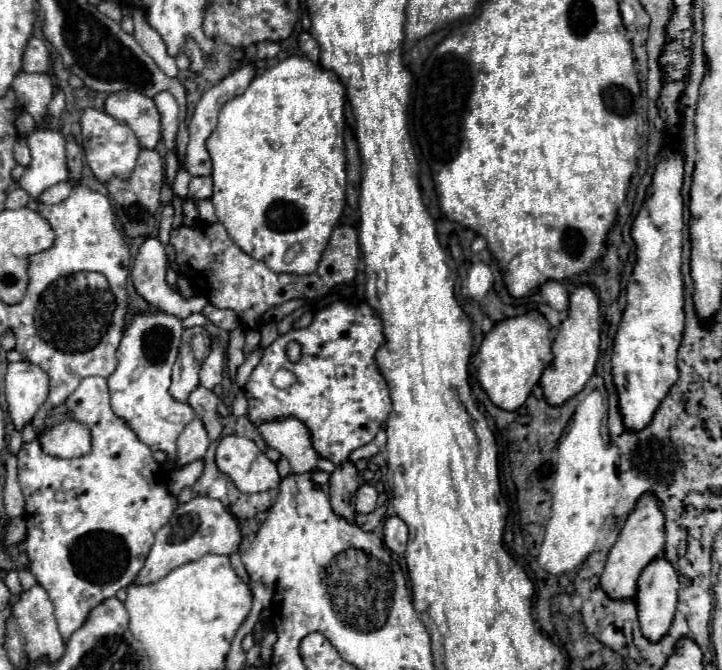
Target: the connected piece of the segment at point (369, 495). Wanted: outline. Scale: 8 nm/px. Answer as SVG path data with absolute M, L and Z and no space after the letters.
M363 484L357 490L357 512L369 514L375 510L375 504L377 504L377 490L371 484Z

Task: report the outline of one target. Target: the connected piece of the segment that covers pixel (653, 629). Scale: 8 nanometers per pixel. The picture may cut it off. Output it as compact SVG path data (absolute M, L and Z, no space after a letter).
M657 558L653 560L641 574L639 578L639 588L637 588L637 612L639 612L639 624L641 624L641 632L647 640L651 642L659 642L675 616L677 610L677 592L679 592L679 578L673 570L673 566L665 560L665 558Z

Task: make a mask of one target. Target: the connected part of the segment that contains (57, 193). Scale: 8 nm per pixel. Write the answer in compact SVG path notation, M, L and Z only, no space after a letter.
M59 182L55 184L55 188L49 188L47 192L43 192L43 196L39 198L39 202L43 204L57 204L57 202L63 202L69 194L71 194L73 186L67 184L67 182Z

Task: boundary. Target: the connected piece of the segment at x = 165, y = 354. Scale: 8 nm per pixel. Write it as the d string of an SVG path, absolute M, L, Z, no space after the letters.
M163 312L135 316L119 344L117 370L107 378L113 412L123 416L139 440L143 440L143 444L147 444L153 452L163 450L167 454L167 468L177 468L175 442L181 430L195 418L195 412L189 404L181 404L169 396L171 368L177 358L181 334L183 326L177 316L163 316Z

